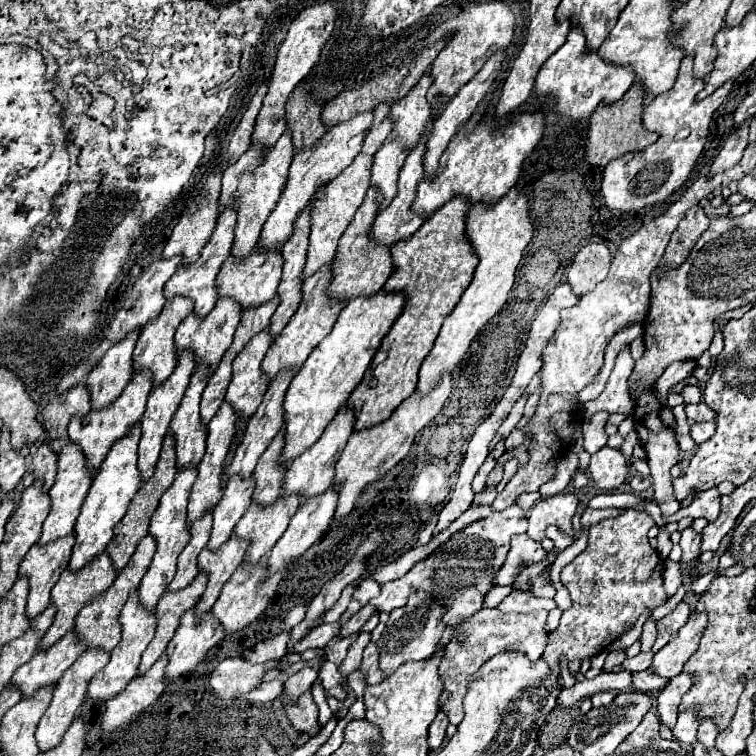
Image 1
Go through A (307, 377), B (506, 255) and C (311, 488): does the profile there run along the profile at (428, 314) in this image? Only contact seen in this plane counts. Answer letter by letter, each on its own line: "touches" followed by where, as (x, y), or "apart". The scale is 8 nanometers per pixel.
A: touches (383, 338)
B: touches (460, 297)
C: touches (354, 414)

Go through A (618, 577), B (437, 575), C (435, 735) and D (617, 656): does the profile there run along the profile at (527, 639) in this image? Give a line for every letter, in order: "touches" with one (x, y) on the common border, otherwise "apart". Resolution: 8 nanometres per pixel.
A: touches (546, 644)
B: touches (466, 619)
C: touches (446, 715)
D: apart

